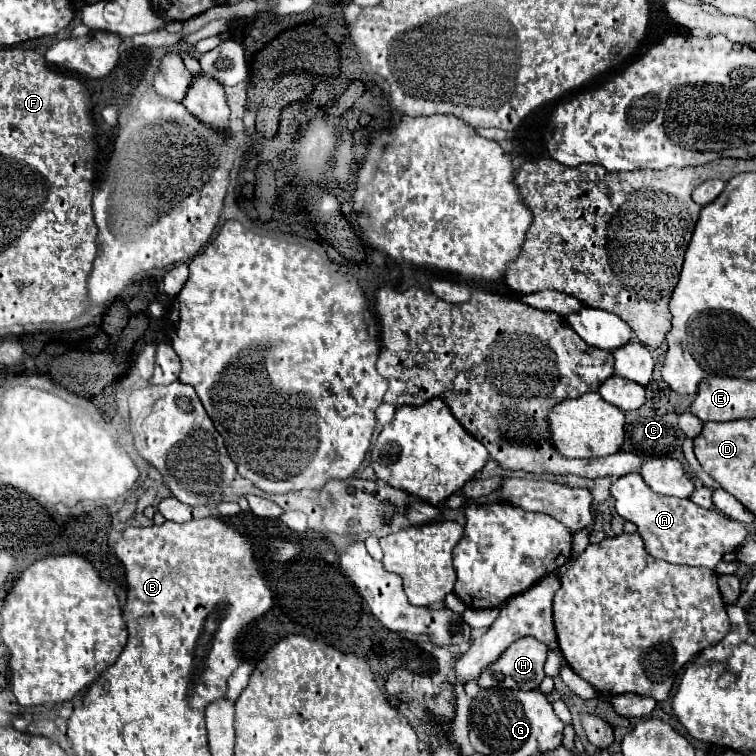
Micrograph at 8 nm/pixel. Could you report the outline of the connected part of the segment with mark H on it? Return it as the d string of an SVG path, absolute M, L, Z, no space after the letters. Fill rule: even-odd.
M520 638L514 642L500 660L488 666L478 684L482 688L500 686L500 688L518 688L518 690L538 690L544 680L544 662L548 656L546 644L536 638Z

